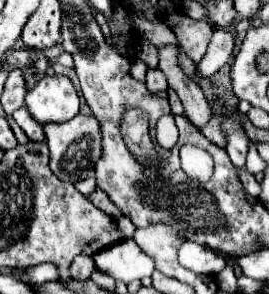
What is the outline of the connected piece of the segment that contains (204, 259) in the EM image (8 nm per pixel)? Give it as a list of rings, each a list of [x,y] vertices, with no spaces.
[[[191,241],[181,245],[179,263],[183,267],[195,271],[195,273],[207,273],[207,275],[219,275],[225,267],[223,255],[219,255],[219,253],[207,249],[207,247],[195,245]]]

